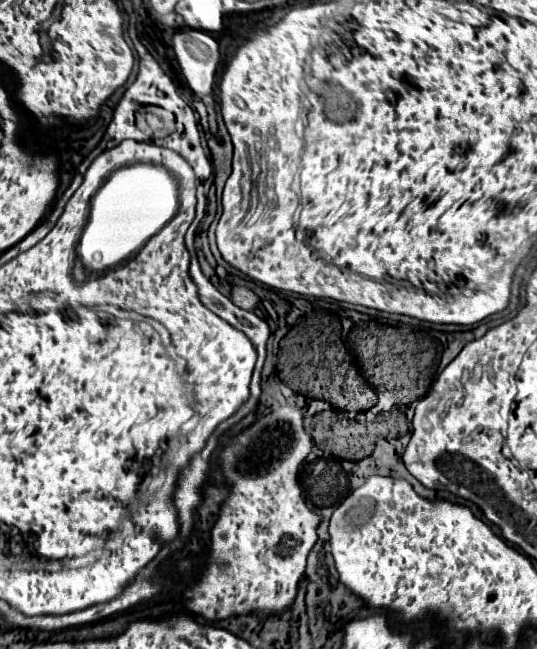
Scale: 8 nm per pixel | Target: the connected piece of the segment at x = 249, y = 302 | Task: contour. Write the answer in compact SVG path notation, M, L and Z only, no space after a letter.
M239 285L231 289L231 301L245 311L253 311L259 305L257 293L253 293L249 287L239 287Z

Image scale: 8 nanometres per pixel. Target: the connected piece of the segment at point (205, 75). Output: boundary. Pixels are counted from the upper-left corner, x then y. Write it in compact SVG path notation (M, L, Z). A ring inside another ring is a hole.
M187 27L177 31L171 43L179 69L191 91L197 95L209 95L220 64L219 45L215 39L199 29Z

